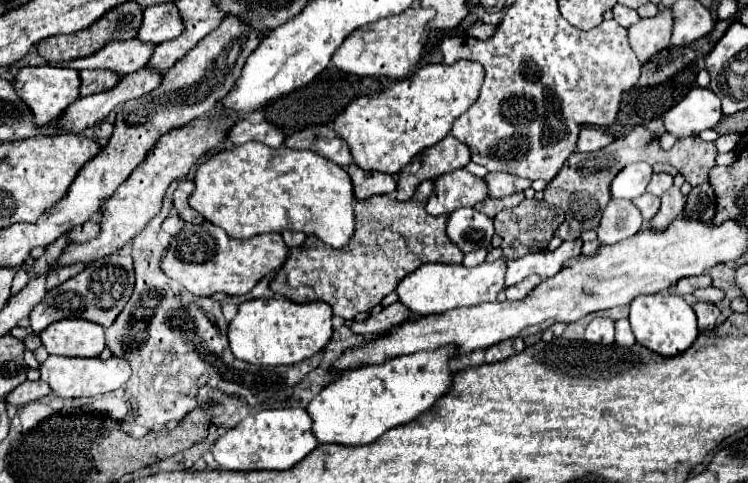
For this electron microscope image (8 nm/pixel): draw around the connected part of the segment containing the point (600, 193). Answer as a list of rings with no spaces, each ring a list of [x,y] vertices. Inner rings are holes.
[[[637,126],[633,128],[631,134],[627,134],[625,138],[617,138],[615,142],[611,142],[609,146],[593,152],[593,154],[581,154],[581,152],[573,152],[569,156],[569,162],[565,162],[565,166],[561,168],[561,174],[557,174],[557,178],[553,178],[545,192],[545,202],[553,204],[557,208],[561,208],[565,212],[565,222],[559,226],[557,236],[563,240],[575,240],[581,236],[583,230],[591,230],[597,226],[599,218],[601,218],[601,210],[607,206],[607,202],[611,200],[611,182],[613,178],[621,172],[621,168],[625,168],[627,164],[639,162],[639,160],[647,160],[649,164],[655,162],[667,162],[679,168],[679,172],[685,176],[687,182],[691,182],[693,186],[703,184],[709,180],[709,170],[715,166],[715,158],[717,158],[717,148],[715,144],[707,142],[707,154],[705,154],[705,162],[693,158],[693,168],[687,168],[689,164],[685,164],[683,160],[673,160],[673,152],[671,150],[663,150],[659,138],[645,126]],[[697,162],[701,162],[701,168],[697,168]]]

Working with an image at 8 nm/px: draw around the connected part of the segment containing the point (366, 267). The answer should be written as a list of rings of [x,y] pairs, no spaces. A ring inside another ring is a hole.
[[[433,180],[419,184],[411,200],[399,202],[389,196],[371,196],[357,200],[355,216],[357,230],[351,242],[343,248],[331,248],[317,236],[307,236],[303,246],[289,252],[289,258],[271,280],[271,290],[297,304],[323,300],[333,308],[333,316],[351,320],[357,314],[369,312],[377,306],[397,284],[427,262],[461,264],[463,252],[447,236],[449,216],[427,214],[427,198],[435,190]]]

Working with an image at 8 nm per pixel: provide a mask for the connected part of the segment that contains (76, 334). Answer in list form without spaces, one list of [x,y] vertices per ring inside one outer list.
[[[59,320],[39,334],[49,354],[57,356],[99,356],[105,348],[103,326],[89,320]]]

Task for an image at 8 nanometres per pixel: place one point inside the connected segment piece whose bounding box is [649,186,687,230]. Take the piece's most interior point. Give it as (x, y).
(673, 202)

